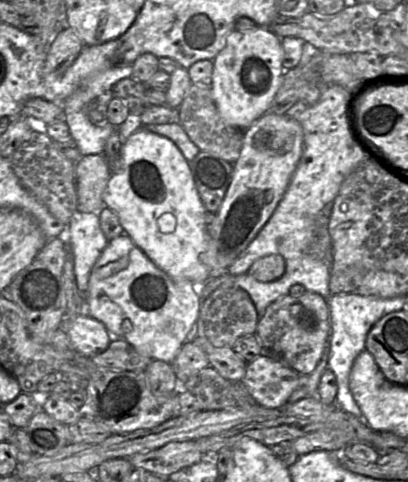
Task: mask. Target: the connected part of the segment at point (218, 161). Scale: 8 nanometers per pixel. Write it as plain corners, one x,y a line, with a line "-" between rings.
200,151
189,164
204,208
217,213
232,179
233,164
205,151

